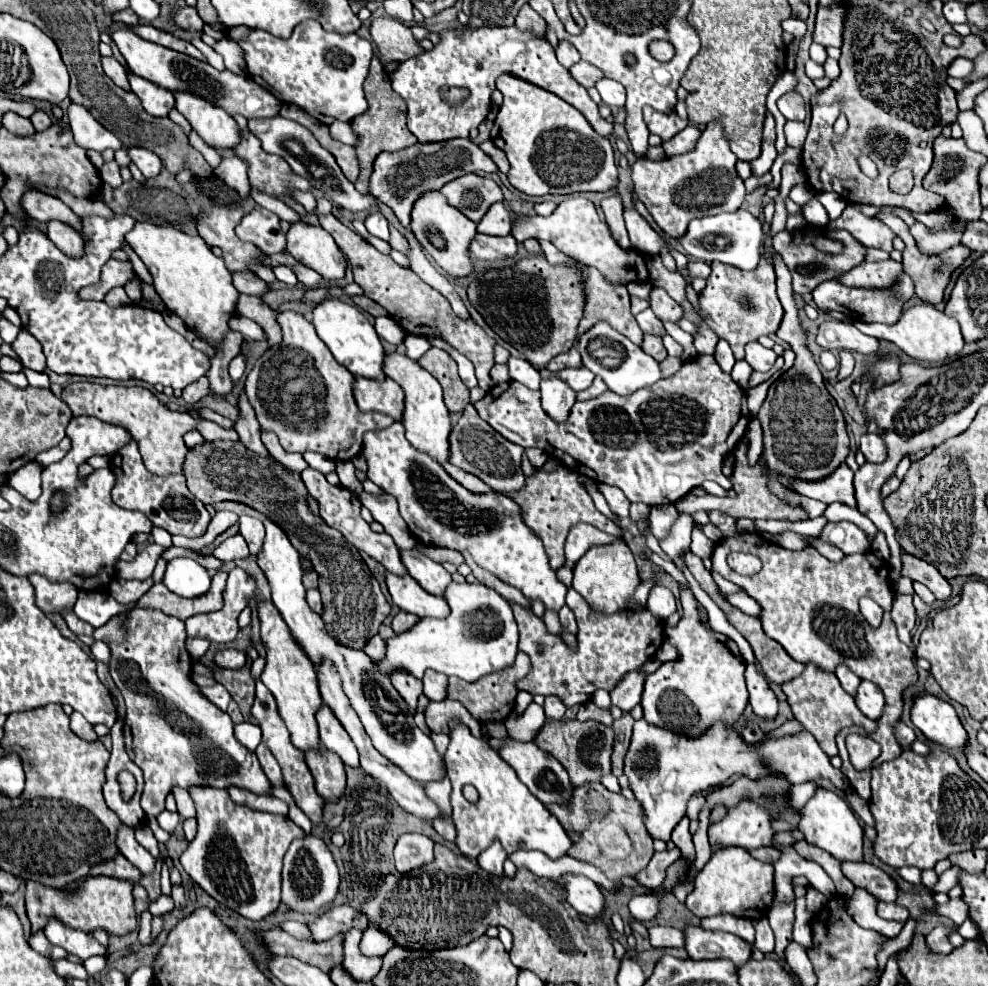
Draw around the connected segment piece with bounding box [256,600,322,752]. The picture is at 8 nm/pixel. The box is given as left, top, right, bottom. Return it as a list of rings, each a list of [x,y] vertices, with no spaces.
[[[258,600],[256,610],[258,610],[258,618],[260,618],[262,644],[266,646],[266,666],[262,670],[260,680],[274,694],[274,698],[278,702],[278,712],[280,712],[282,720],[286,722],[286,728],[292,736],[292,744],[296,748],[300,748],[302,752],[306,752],[310,748],[318,748],[320,738],[318,738],[318,724],[316,724],[314,714],[320,708],[322,698],[318,692],[314,664],[306,658],[306,652],[298,646],[298,642],[294,642],[290,628],[286,626],[286,622],[282,620],[280,612],[276,610],[276,606],[272,602]]]

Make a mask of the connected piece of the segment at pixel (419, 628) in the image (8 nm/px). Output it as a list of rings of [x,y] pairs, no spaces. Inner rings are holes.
[[[456,584],[446,588],[444,600],[450,606],[450,616],[444,620],[420,618],[410,630],[386,640],[386,656],[378,662],[382,674],[404,670],[422,680],[428,668],[446,676],[458,676],[466,682],[498,672],[514,664],[518,652],[518,626],[510,604],[494,590],[482,584]]]

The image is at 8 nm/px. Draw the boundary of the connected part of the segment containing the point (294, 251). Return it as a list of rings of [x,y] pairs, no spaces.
[[[294,222],[288,230],[288,252],[316,270],[320,276],[338,280],[344,278],[346,260],[340,252],[334,238],[320,226],[312,226],[306,222]]]

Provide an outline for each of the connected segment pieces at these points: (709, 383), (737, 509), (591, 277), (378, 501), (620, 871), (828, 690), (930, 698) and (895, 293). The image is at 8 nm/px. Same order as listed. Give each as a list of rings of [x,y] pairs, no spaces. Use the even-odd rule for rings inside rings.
[[[696,356],[684,362],[682,368],[672,378],[658,380],[654,386],[636,390],[630,396],[618,396],[612,390],[606,390],[604,394],[592,400],[576,402],[566,422],[554,422],[552,418],[548,418],[548,414],[540,406],[538,392],[514,380],[494,386],[482,400],[474,402],[474,408],[480,414],[480,418],[486,420],[506,440],[522,448],[536,446],[544,450],[550,458],[560,460],[566,468],[582,476],[588,476],[596,482],[616,486],[624,492],[624,496],[630,502],[644,502],[648,506],[674,504],[706,480],[714,480],[724,490],[730,490],[732,482],[722,474],[722,460],[744,436],[750,422],[750,412],[746,406],[746,390],[742,390],[732,380],[730,374],[722,372],[714,356]],[[704,434],[714,436],[714,446],[708,448],[698,442],[678,444],[676,440],[676,438],[702,438]]]
[[[738,444],[734,448],[734,456],[736,456],[736,462],[734,462],[734,468],[738,468],[738,472],[744,472],[742,476],[738,476],[738,492],[736,492],[736,498],[720,498],[720,504],[716,502],[716,510],[722,510],[724,514],[732,516],[732,518],[750,518],[750,520],[756,520],[756,518],[766,518],[766,520],[788,520],[788,522],[798,522],[798,520],[808,520],[808,514],[802,510],[802,506],[790,506],[790,502],[784,502],[780,498],[776,498],[770,488],[768,488],[768,478],[764,476],[764,472],[760,472],[760,464],[750,464],[748,462],[748,446],[746,444]]]
[[[594,268],[582,270],[586,276],[586,310],[578,332],[586,332],[598,320],[610,322],[614,330],[624,334],[634,344],[642,342],[642,330],[630,312],[630,296],[624,286],[610,284]]]
[[[362,492],[358,494],[362,506],[366,506],[374,520],[380,522],[384,526],[384,530],[394,538],[396,546],[398,548],[414,548],[416,544],[416,538],[408,532],[408,526],[406,522],[402,520],[400,512],[398,512],[398,504],[396,504],[396,498],[394,496],[388,496],[388,494],[368,494],[368,492]]]
[[[600,782],[574,786],[574,802],[570,806],[550,806],[548,810],[566,828],[574,858],[598,866],[616,884],[621,883],[622,876],[632,876],[646,868],[654,854],[652,838],[642,822],[642,806],[622,794],[610,792]]]
[[[806,664],[804,672],[798,678],[782,684],[782,690],[784,690],[786,698],[788,698],[788,704],[792,708],[794,718],[818,740],[820,748],[828,756],[836,756],[838,754],[834,738],[844,726],[860,726],[866,732],[874,732],[876,730],[876,722],[860,714],[858,706],[854,704],[854,698],[850,694],[846,694],[846,690],[842,690],[838,678],[832,672],[826,672],[826,670],[818,668],[818,666]]]
[[[922,692],[914,696],[910,720],[928,740],[948,750],[950,748],[962,750],[968,744],[966,730],[960,724],[952,704],[936,698],[934,694]]]
[[[900,274],[898,282],[892,286],[892,290],[872,290],[872,288],[848,288],[844,284],[840,284],[838,280],[828,280],[822,282],[814,292],[814,302],[818,306],[818,310],[824,312],[844,312],[846,316],[850,316],[854,322],[884,322],[884,324],[894,324],[898,322],[902,308],[906,304],[908,298],[912,298],[914,294],[914,282],[908,274]]]

